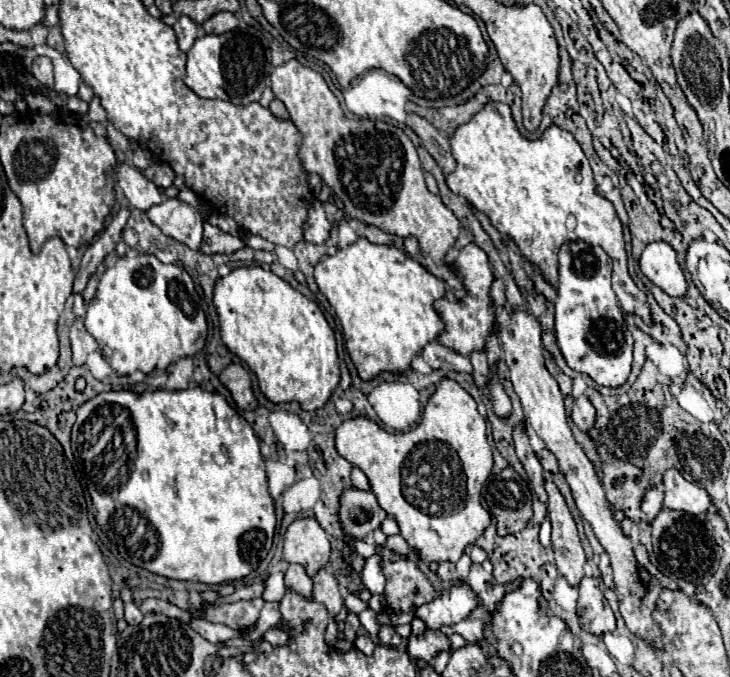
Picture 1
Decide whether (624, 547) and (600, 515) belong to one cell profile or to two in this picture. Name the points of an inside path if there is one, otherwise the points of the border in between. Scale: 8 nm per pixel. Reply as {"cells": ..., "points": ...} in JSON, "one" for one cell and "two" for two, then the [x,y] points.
{"cells":"one","points":[[608,530]]}

